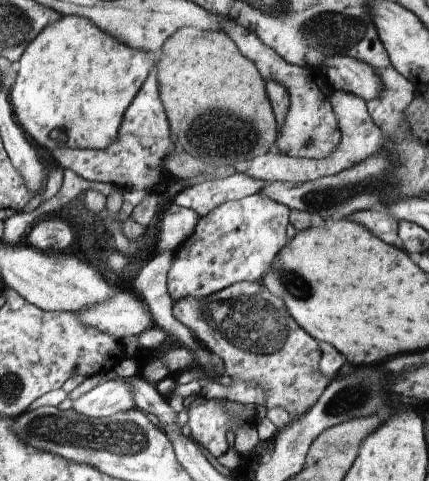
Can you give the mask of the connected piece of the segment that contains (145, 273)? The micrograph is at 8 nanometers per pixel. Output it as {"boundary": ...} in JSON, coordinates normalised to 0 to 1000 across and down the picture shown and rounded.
{"boundary":[[[410,520],[385,522],[359,532],[319,568],[310,601],[345,640],[364,680],[434,705],[438,684],[424,676],[424,669],[415,672],[415,663],[406,659],[406,626],[389,603],[389,568],[401,555]]]}

